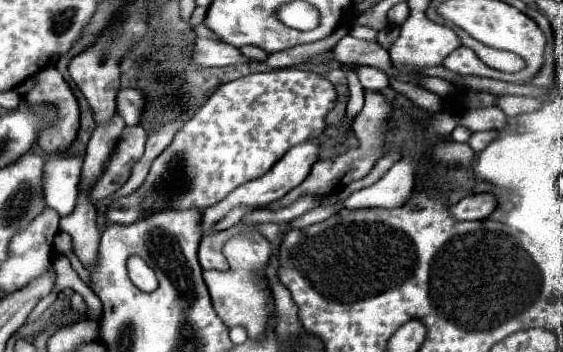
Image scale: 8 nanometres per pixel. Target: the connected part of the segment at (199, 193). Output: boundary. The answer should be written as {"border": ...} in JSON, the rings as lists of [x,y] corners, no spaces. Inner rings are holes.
{"border":[[[296,67],[266,71],[262,75],[252,73],[242,79],[220,85],[214,95],[194,113],[194,117],[176,133],[170,147],[156,157],[152,169],[138,191],[130,197],[118,199],[108,209],[108,223],[132,223],[158,209],[186,209],[186,207],[210,207],[222,201],[238,185],[258,179],[272,169],[272,165],[294,145],[318,137],[326,123],[328,111],[334,109],[338,93],[332,81]]]}

